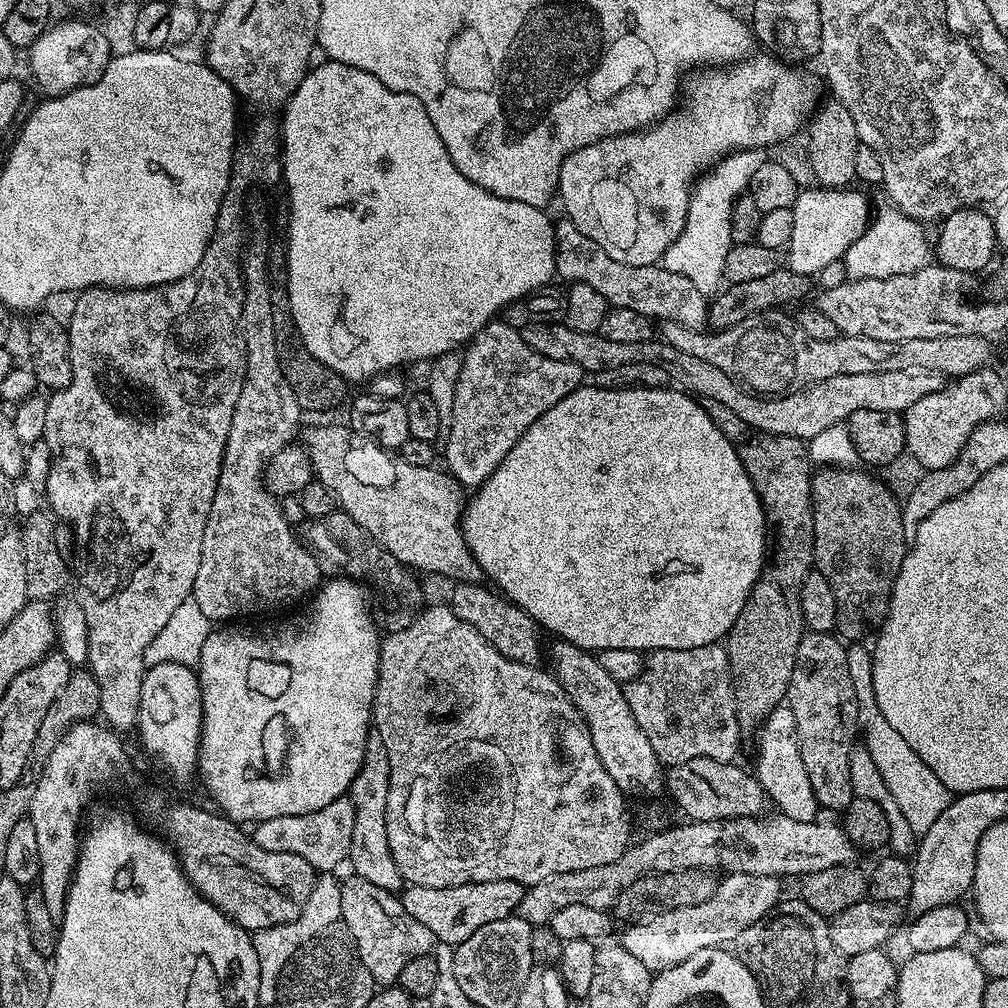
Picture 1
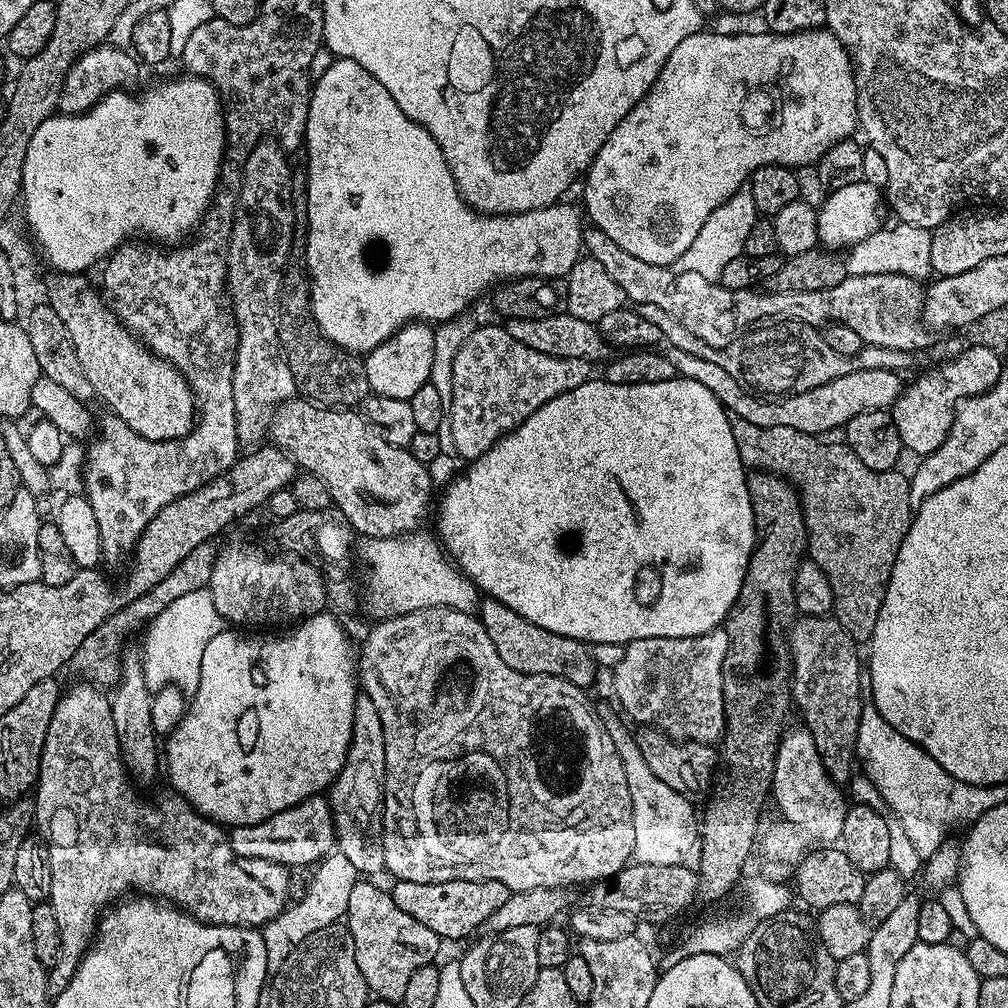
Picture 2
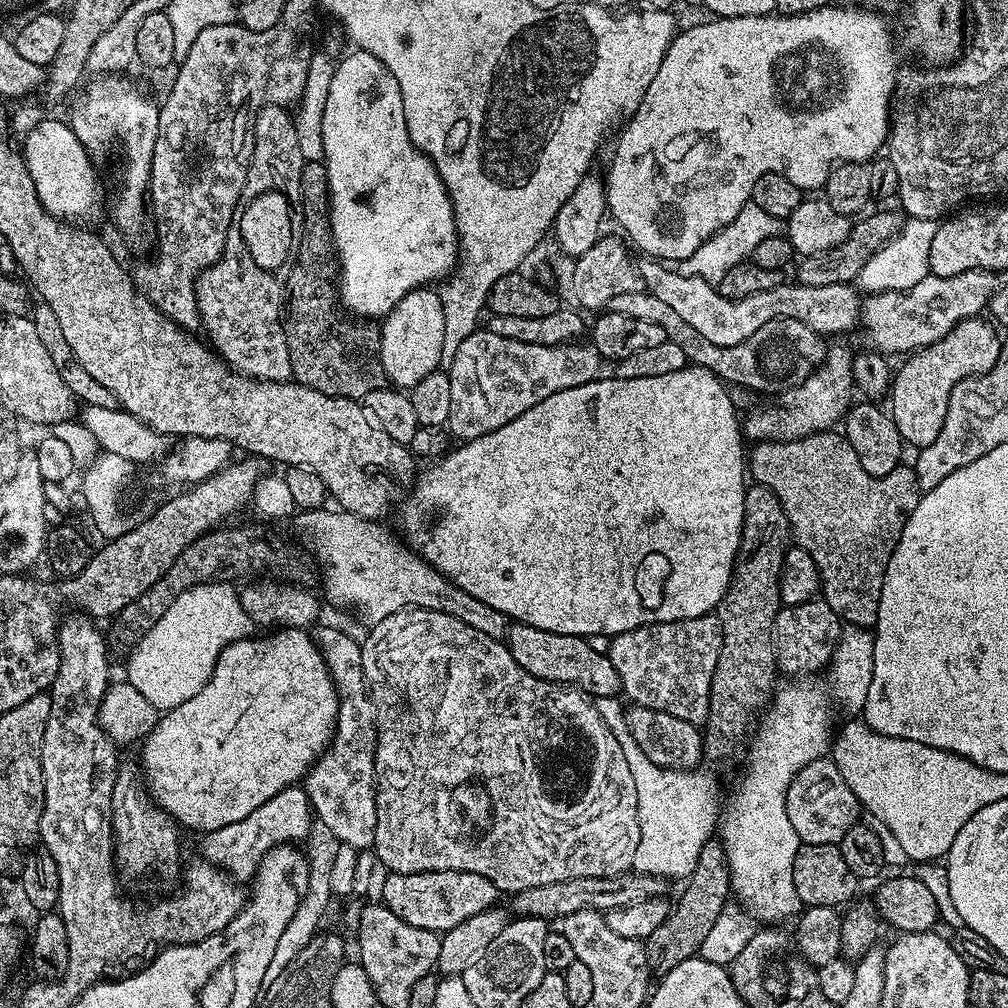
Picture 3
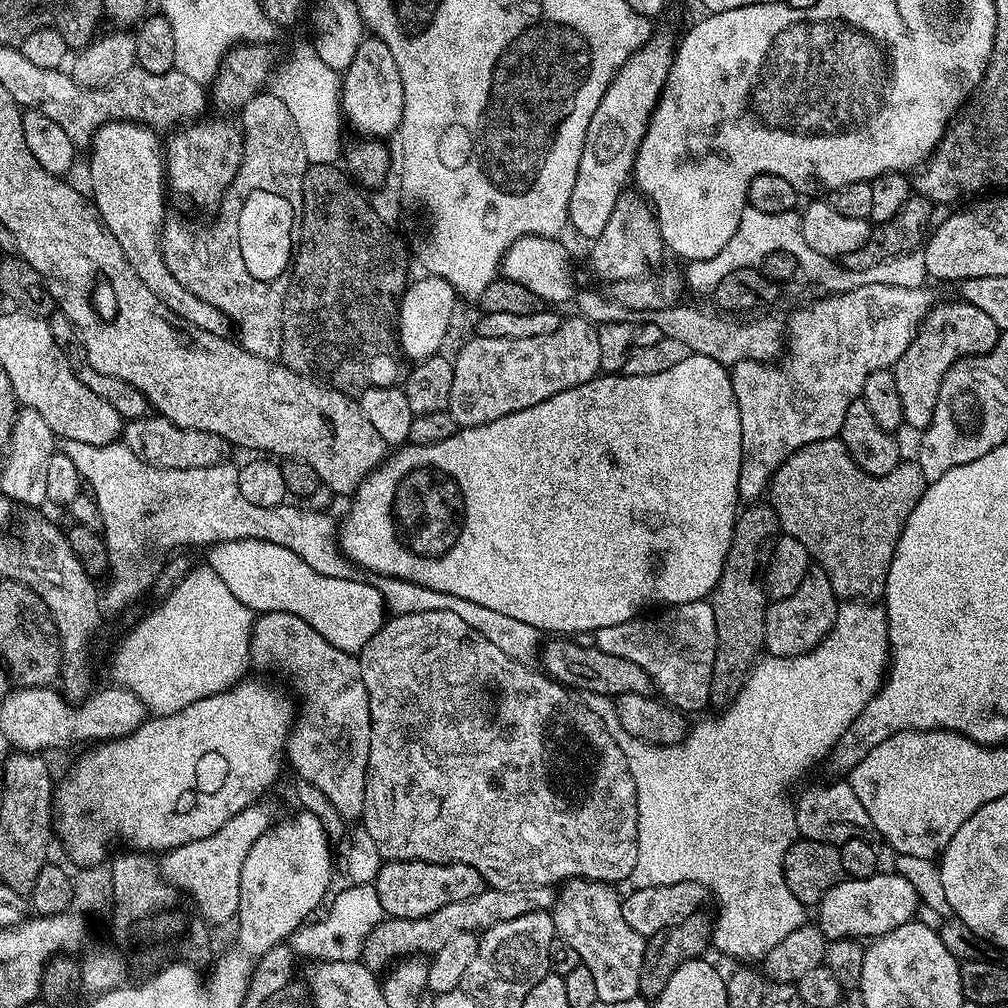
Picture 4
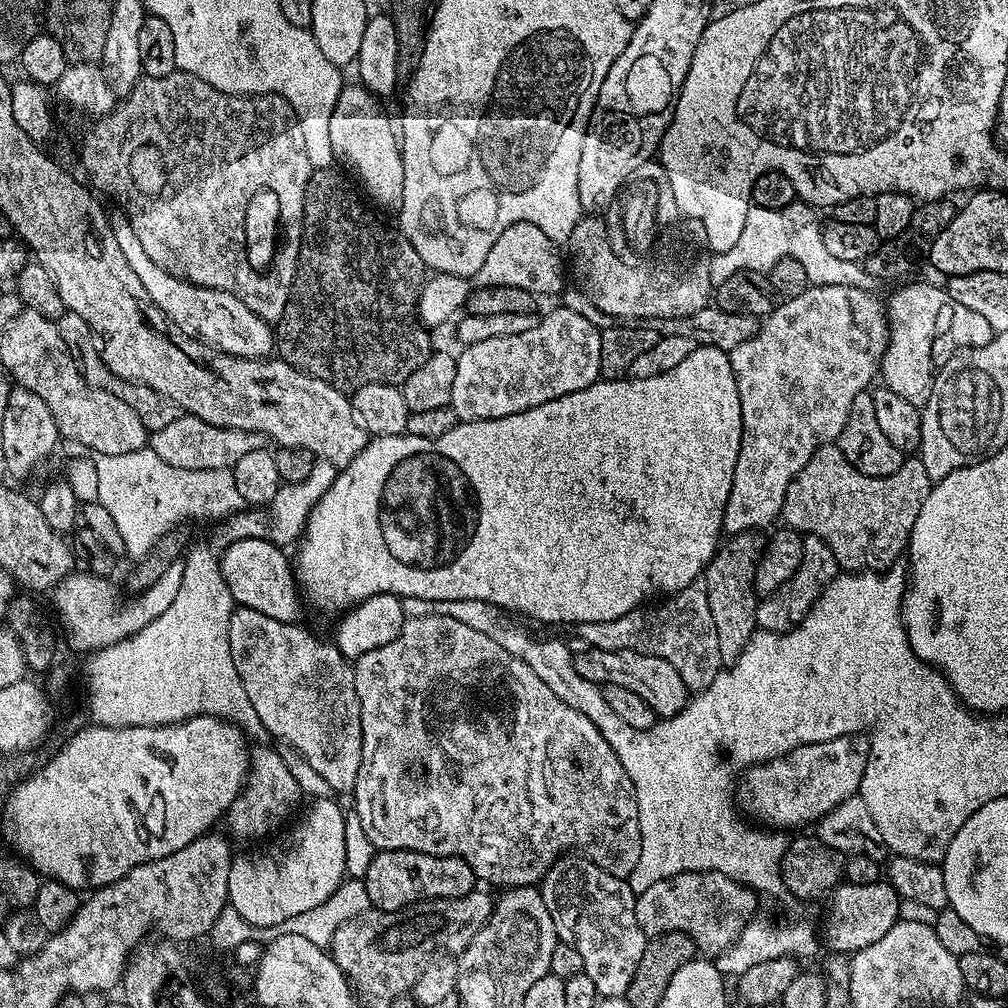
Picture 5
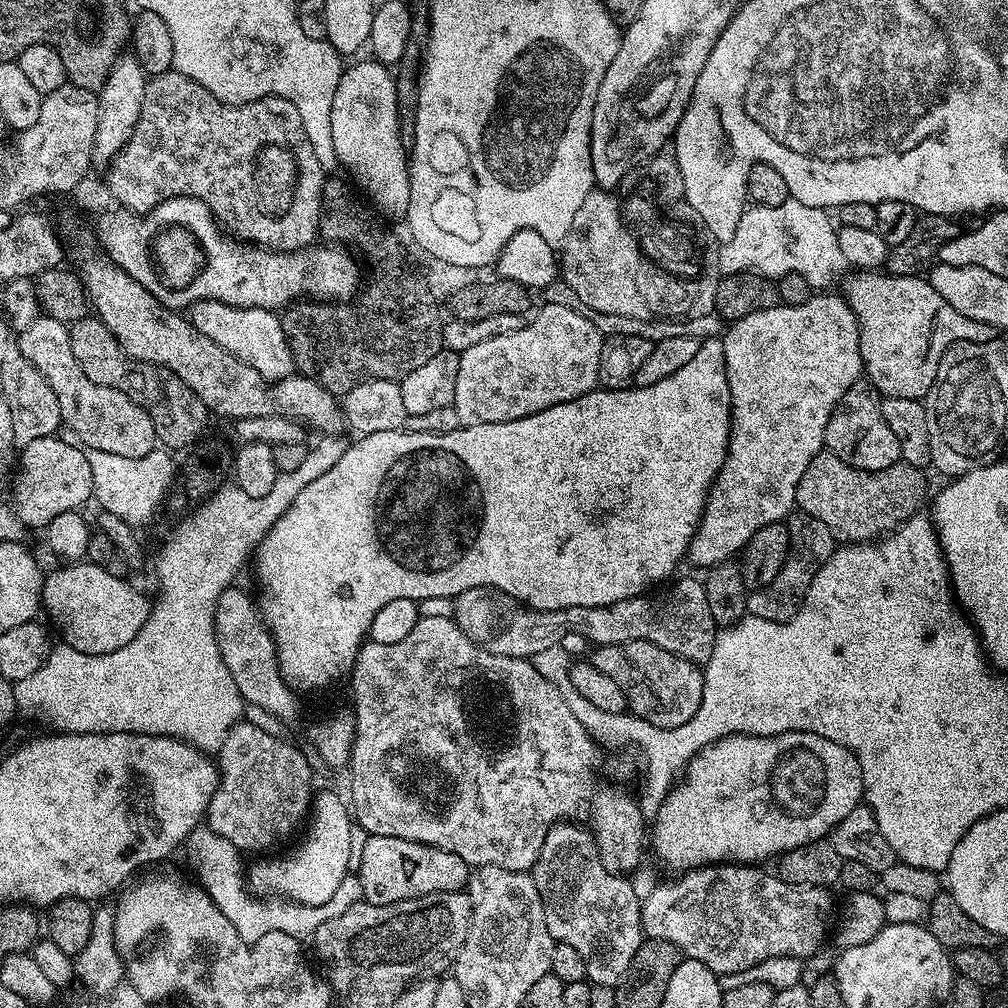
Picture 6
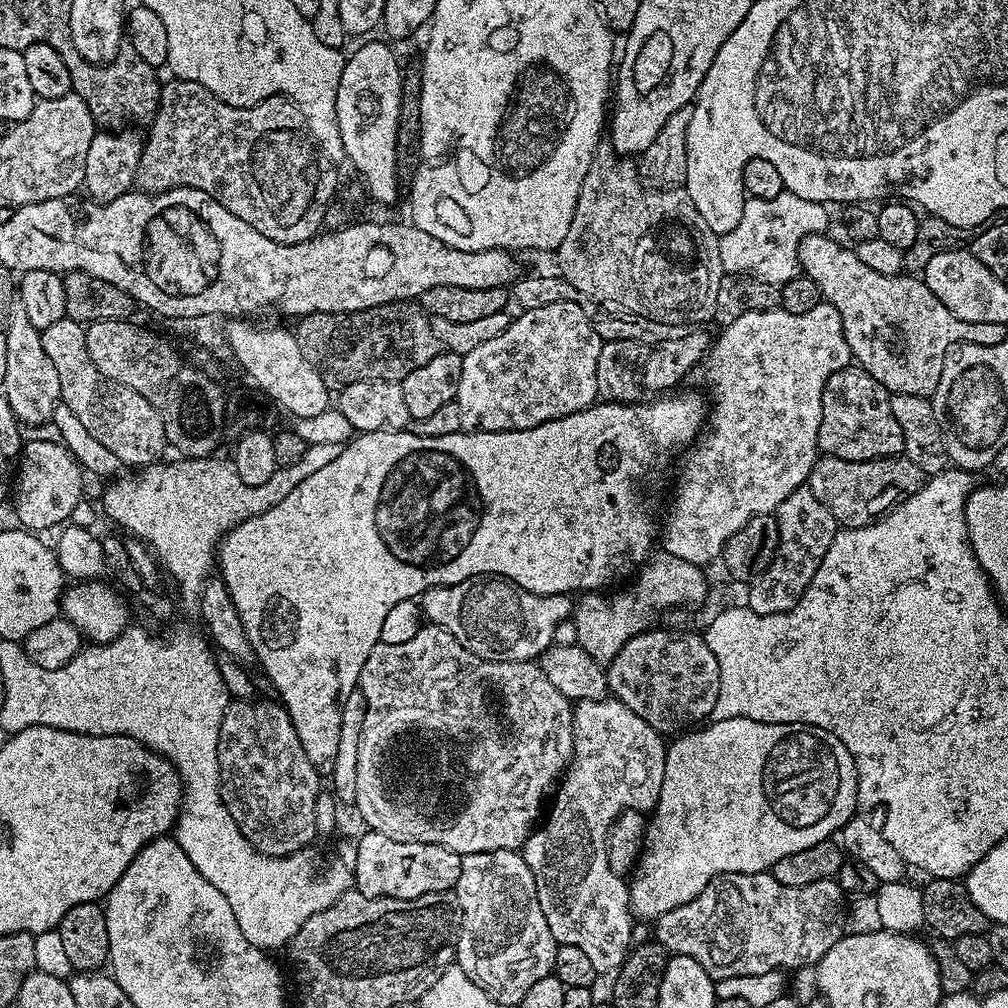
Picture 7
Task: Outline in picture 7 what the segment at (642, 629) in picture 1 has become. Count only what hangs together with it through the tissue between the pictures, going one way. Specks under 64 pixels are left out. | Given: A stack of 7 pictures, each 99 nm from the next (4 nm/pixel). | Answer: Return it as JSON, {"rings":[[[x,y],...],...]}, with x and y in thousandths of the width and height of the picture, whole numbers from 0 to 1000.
{"rings":[[[678,389],[647,395],[644,401],[592,399],[573,411],[563,411],[562,415],[538,419],[538,423],[530,423],[526,427],[517,429],[457,427],[450,431],[438,431],[438,435],[423,435],[404,427],[359,429],[351,432],[338,443],[335,454],[331,454],[327,462],[319,462],[319,466],[308,470],[308,474],[304,474],[304,478],[299,478],[290,489],[284,490],[284,494],[280,494],[276,502],[252,514],[244,514],[244,518],[229,524],[221,532],[216,541],[217,574],[221,575],[232,597],[232,605],[236,607],[236,613],[250,642],[251,652],[255,656],[258,654],[267,677],[274,682],[273,689],[285,704],[288,716],[300,736],[300,744],[304,744],[304,752],[308,752],[314,766],[328,767],[331,752],[335,752],[335,724],[339,720],[339,700],[343,692],[347,692],[347,688],[354,686],[359,661],[363,661],[363,653],[367,653],[367,645],[371,645],[371,641],[378,638],[379,619],[395,597],[412,596],[431,581],[453,579],[471,571],[487,570],[499,571],[518,585],[526,585],[526,589],[535,591],[582,589],[602,584],[599,582],[606,575],[621,570],[623,566],[626,568],[648,551],[647,535],[650,532],[652,535],[653,520],[652,517],[651,520],[647,517],[647,512],[643,509],[639,479],[650,468],[661,467],[667,451],[670,448],[678,449],[695,432],[700,421],[699,394],[697,392],[694,394],[690,389]]]}

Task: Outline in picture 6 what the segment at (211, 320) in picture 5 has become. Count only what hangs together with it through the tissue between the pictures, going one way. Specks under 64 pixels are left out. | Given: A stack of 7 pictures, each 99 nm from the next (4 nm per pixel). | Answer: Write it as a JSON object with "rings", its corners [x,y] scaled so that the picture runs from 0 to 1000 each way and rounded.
{"rings":[[[215,298],[192,300],[185,308],[185,316],[204,335],[216,339],[220,347],[232,351],[240,359],[252,363],[262,377],[283,377],[291,372],[292,362],[278,313],[268,306],[241,306]]]}

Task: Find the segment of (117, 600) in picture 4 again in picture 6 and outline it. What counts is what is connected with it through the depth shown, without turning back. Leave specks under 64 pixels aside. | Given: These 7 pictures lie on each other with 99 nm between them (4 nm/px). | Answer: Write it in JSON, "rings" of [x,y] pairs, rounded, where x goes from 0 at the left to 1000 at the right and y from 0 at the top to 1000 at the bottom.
{"rings":[[[83,444],[83,448],[92,471],[94,499],[99,499],[100,505],[115,510],[132,522],[149,519],[171,480],[171,471],[177,468],[176,461],[174,464],[167,453],[170,451],[163,446],[145,450],[145,454],[120,454],[118,450],[105,450],[92,444]]]}

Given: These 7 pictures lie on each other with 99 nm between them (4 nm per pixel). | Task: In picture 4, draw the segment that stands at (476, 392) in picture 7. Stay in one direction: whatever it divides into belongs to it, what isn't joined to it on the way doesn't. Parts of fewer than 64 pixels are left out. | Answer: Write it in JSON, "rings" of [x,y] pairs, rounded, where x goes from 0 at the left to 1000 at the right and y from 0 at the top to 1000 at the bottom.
{"rings":[[[567,312],[564,317],[557,316],[550,331],[534,331],[534,335],[507,337],[469,332],[450,353],[450,384],[443,409],[456,425],[473,425],[585,379],[595,369],[591,327],[592,322]]]}

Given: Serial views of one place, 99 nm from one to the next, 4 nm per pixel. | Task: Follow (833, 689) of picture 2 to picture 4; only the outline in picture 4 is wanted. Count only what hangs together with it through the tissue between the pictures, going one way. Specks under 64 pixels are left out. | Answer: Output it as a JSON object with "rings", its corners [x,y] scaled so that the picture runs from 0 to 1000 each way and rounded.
{"rings":[[[812,562],[803,563],[796,581],[784,593],[767,595],[760,605],[758,643],[763,651],[795,651],[807,647],[827,621],[831,593],[823,581],[823,573]]]}

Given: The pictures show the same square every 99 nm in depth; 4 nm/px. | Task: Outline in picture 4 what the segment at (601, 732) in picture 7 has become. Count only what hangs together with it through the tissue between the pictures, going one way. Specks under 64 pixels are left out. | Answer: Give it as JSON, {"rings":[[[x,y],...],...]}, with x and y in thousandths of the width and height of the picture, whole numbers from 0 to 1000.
{"rings":[[[561,873],[553,884],[552,897],[546,902],[553,930],[565,935],[565,938],[573,942],[575,955],[581,958],[581,962],[585,962],[585,966],[589,966],[589,974],[593,977],[593,990],[597,994],[618,994],[635,988],[635,963],[641,931],[633,927],[633,923],[626,921],[621,916],[621,911],[617,911],[617,889],[611,883],[608,878],[600,877],[598,873]]]}

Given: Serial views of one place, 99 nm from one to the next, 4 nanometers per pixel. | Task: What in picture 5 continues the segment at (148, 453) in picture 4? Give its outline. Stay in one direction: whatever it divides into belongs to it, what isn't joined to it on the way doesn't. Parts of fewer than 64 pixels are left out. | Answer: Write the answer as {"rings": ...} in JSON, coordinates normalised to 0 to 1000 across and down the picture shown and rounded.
{"rings":[[[184,410],[161,427],[150,430],[147,440],[163,458],[179,465],[222,465],[230,464],[241,451],[265,444],[266,436],[259,429],[216,424]]]}

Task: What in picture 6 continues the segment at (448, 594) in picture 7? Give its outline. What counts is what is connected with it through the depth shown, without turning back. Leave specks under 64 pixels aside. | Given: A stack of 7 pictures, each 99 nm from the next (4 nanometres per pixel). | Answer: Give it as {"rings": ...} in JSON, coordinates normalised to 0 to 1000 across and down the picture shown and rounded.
{"rings":[[[675,575],[660,591],[640,589],[630,591],[617,597],[609,597],[605,601],[586,603],[585,601],[569,601],[562,605],[534,605],[517,599],[506,589],[496,587],[492,583],[471,583],[462,585],[450,595],[450,614],[458,629],[466,633],[478,645],[486,649],[498,649],[506,653],[526,653],[537,645],[546,645],[546,641],[556,639],[562,629],[570,626],[583,635],[584,640],[616,639],[617,637],[649,637],[657,645],[684,655],[686,659],[697,661],[702,658],[708,645],[712,620],[704,609],[704,601],[700,598],[700,585],[697,578],[691,575]]]}

